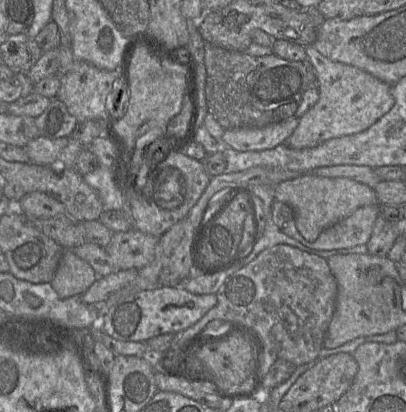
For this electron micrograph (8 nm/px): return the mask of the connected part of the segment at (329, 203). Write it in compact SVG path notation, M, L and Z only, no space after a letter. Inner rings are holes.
M313 174L281 182L275 187L274 198L292 208L299 233L310 242L315 241L324 229L350 216L358 208L379 204L375 190L365 184L345 177Z

